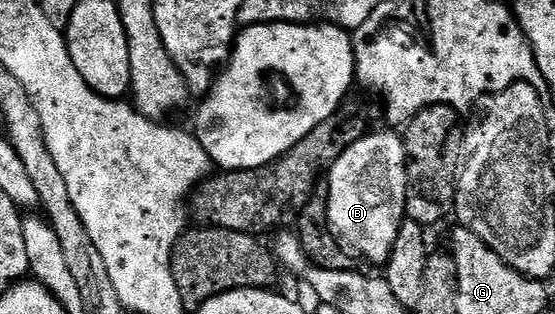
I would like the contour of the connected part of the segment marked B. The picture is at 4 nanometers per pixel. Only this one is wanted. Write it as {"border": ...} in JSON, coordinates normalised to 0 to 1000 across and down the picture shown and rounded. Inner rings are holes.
{"border":[[[667,420],[658,436],[649,439],[640,459],[632,459],[632,471],[625,471],[625,484],[618,484],[618,497],[611,497],[611,510],[604,510],[604,522],[589,545],[589,580],[593,567],[593,596],[589,615],[593,624],[593,729],[600,748],[607,755],[609,771],[620,777],[638,812],[659,822],[665,834],[681,834],[692,841],[699,834],[705,815],[705,790],[712,790],[712,752],[719,752],[719,726],[732,707],[733,685],[730,678],[730,640],[733,637],[733,510],[730,506],[730,459],[724,430],[715,420],[701,420],[708,427],[677,427]]]}

